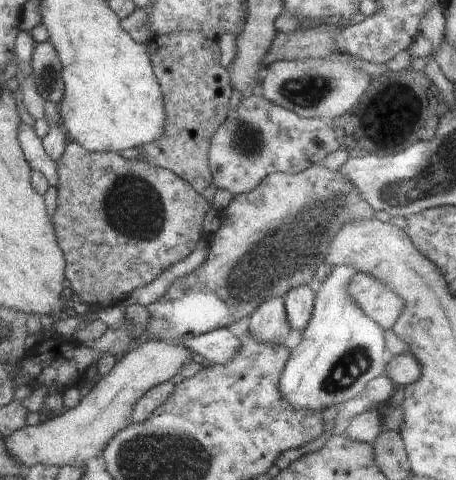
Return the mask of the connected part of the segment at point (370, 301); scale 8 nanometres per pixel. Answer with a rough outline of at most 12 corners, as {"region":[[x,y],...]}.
{"region":[[367,273],[348,284],[350,300],[383,330],[403,300]]}

